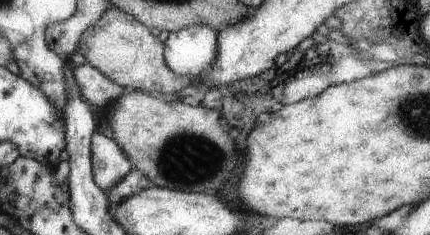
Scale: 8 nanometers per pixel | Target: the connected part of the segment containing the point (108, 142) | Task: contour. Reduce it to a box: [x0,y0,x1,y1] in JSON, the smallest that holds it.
[92,133,132,191]

